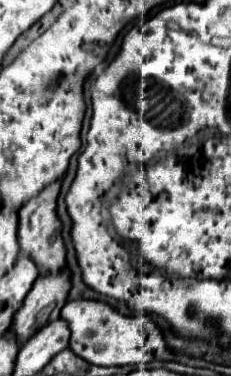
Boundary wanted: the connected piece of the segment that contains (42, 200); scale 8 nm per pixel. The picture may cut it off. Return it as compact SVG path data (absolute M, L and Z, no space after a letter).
M64 175L58 177L54 183L50 183L48 187L44 187L40 193L36 193L36 197L32 197L20 209L20 227L18 227L20 249L24 253L28 253L42 271L50 271L50 273L56 271L56 269L62 269L64 261L66 261L66 247L64 247L64 241L58 233L60 217L56 213L56 199L58 199L62 181L64 181Z

